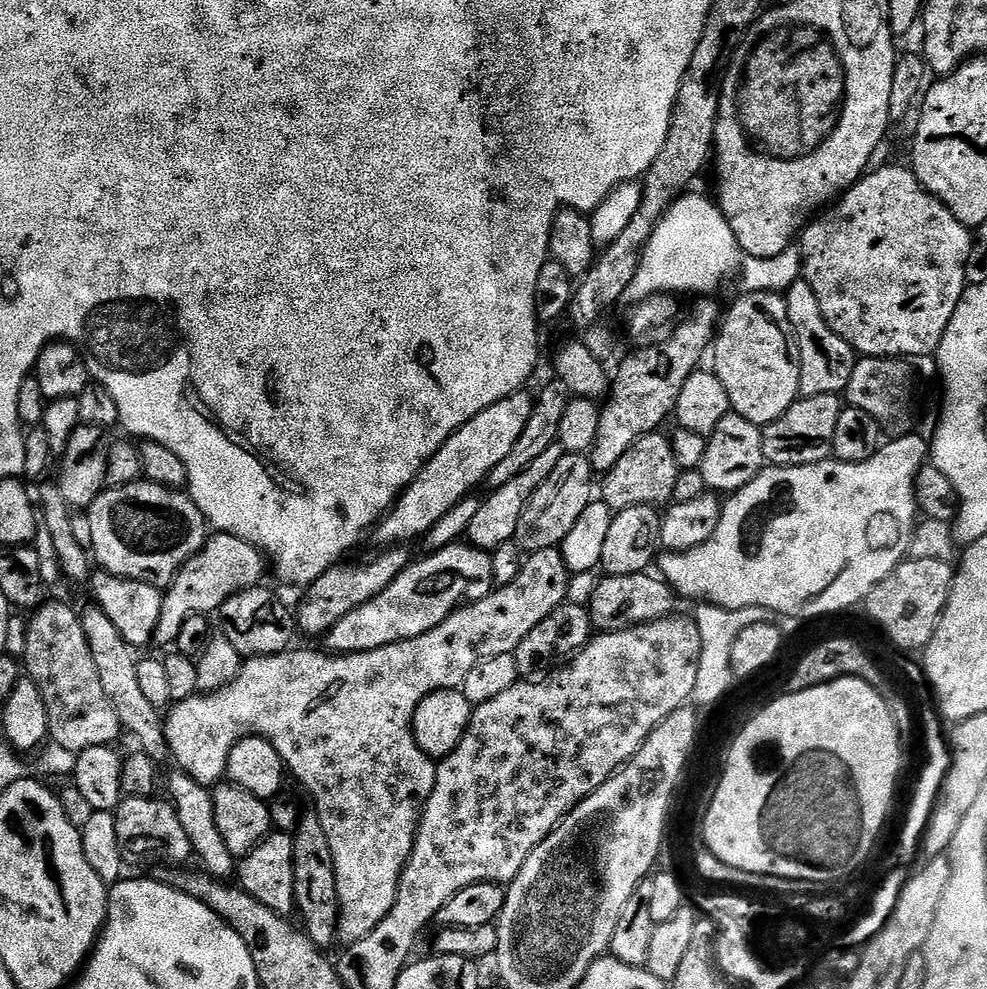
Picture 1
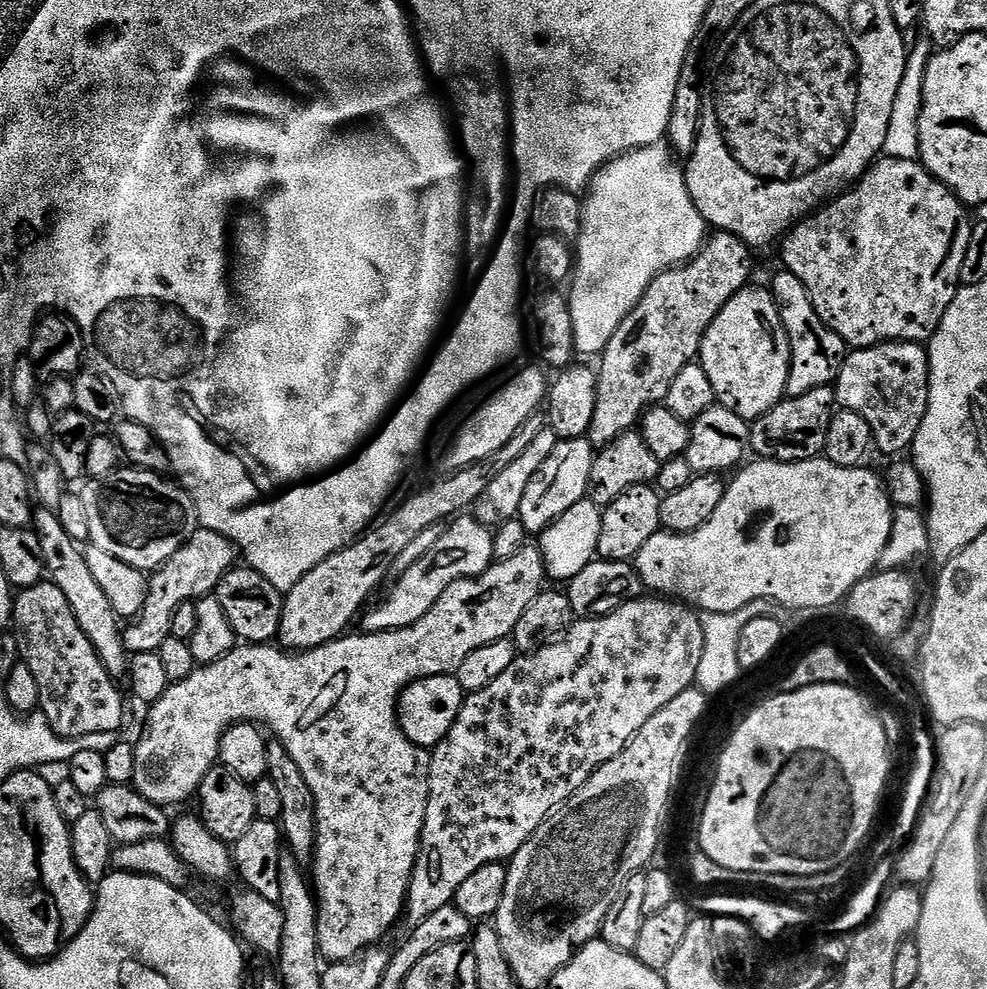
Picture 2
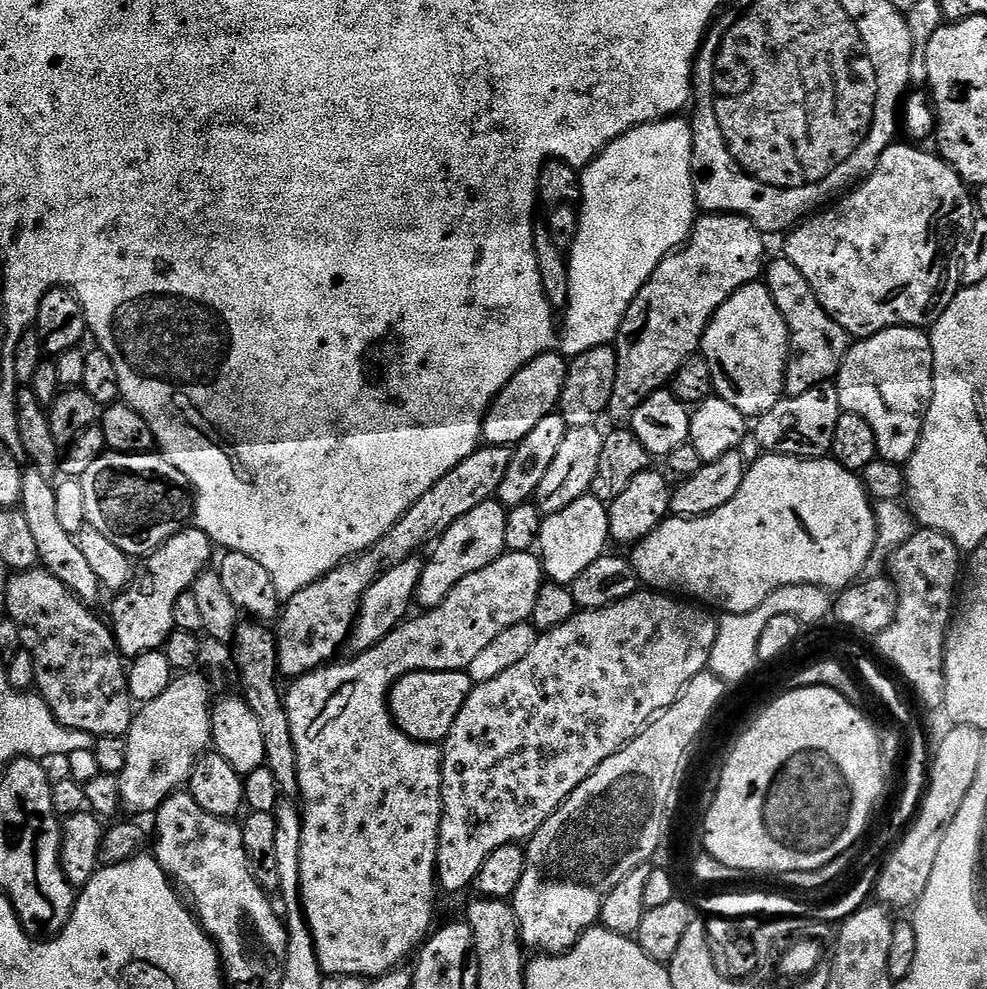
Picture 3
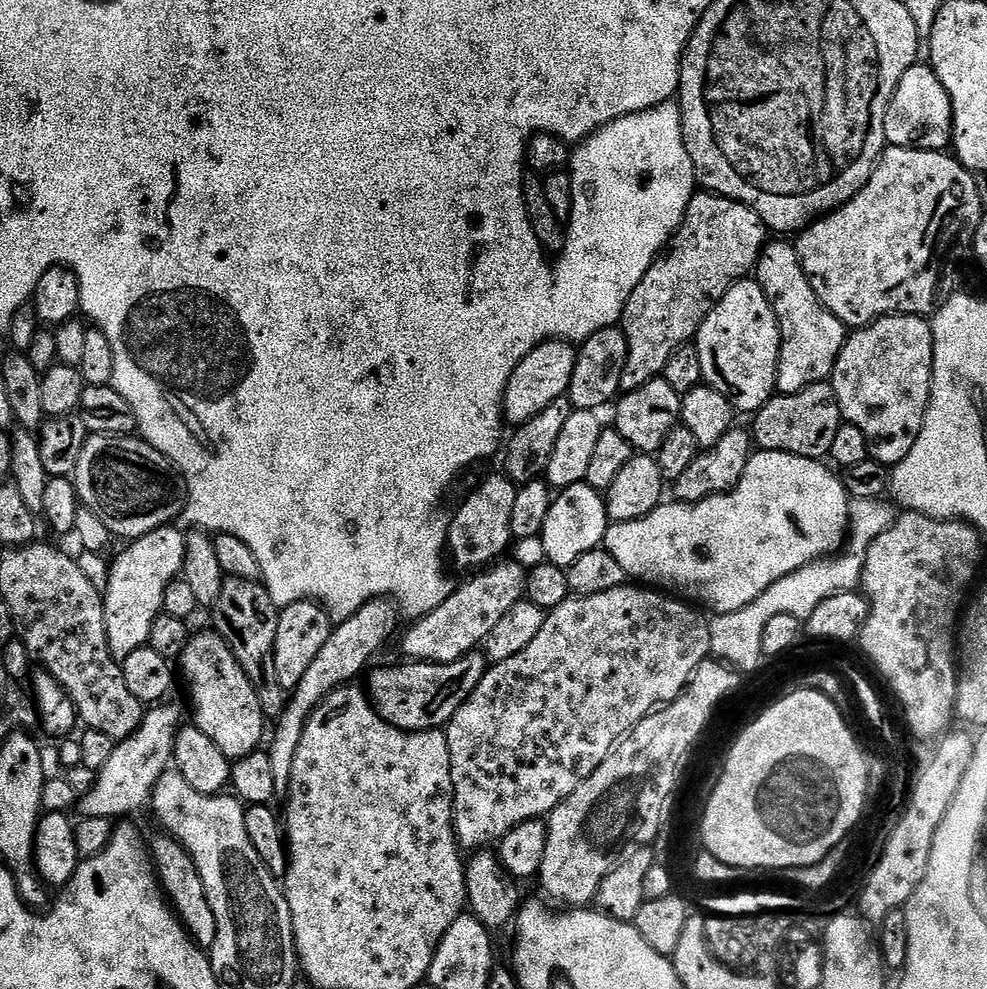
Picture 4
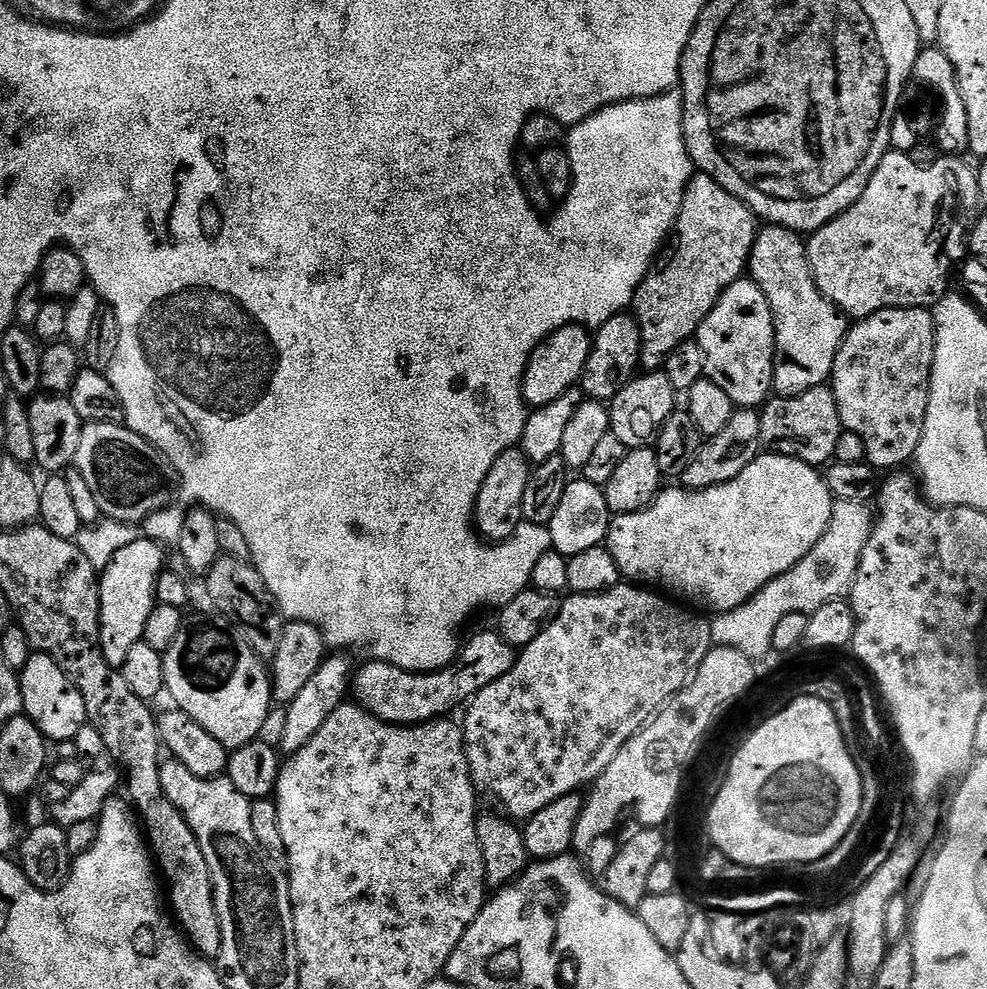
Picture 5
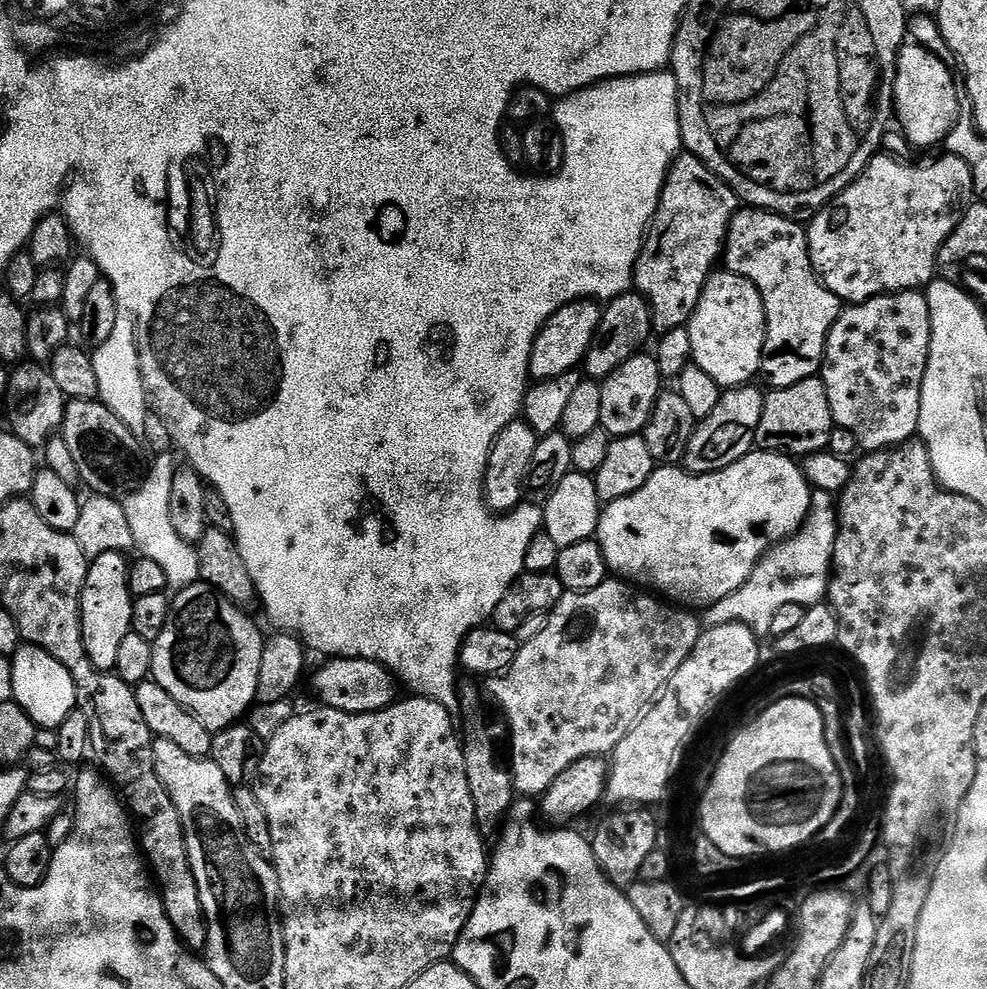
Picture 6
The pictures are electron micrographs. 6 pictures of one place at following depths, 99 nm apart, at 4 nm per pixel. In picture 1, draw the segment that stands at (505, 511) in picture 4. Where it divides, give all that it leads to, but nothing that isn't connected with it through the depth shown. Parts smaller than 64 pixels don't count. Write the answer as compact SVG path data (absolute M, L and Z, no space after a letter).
M457 542L423 558L410 563L380 594L336 622L326 633L327 651L332 654L365 652L418 638L418 634L434 630L434 626L457 608L486 598L494 590L492 558L481 548Z

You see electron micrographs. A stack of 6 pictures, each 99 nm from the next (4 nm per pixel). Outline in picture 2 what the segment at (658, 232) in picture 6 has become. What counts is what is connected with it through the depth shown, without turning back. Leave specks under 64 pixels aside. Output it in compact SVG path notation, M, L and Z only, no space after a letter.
M717 231L715 235L705 243L695 260L664 273L649 286L648 293L642 297L634 313L636 325L633 326L628 341L625 344L617 343L611 349L612 365L608 368L608 384L606 380L606 387L600 393L592 428L587 435L587 439L591 440L593 445L612 445L625 432L633 431L641 423L645 412L667 401L675 379L682 374L684 367L699 357L708 327L718 318L720 311L730 302L730 298L734 298L734 294L749 287L753 249L742 238L729 232Z

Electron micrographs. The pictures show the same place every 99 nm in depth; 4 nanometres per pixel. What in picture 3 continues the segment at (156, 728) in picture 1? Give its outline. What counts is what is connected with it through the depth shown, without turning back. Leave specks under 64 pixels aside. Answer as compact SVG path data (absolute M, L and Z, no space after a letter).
M31 466L24 470L22 498L20 499L19 507L33 534L33 539L36 541L40 560L39 565L54 574L84 604L95 605L94 602L102 595L97 575L87 565L86 558L82 555L82 550L77 548L75 537L66 534L66 530L63 529L58 517L56 517L54 486L51 484L49 477L44 476Z

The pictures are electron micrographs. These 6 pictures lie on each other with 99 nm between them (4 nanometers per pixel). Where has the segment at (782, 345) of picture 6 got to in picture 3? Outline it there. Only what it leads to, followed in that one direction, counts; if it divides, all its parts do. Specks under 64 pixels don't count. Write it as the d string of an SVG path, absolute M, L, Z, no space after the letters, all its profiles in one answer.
M783 258L769 263L766 268L766 283L782 318L788 327L788 369L784 375L784 391L788 396L806 394L814 386L835 381L844 356L850 347L850 337L818 302L810 282L802 278L798 266Z

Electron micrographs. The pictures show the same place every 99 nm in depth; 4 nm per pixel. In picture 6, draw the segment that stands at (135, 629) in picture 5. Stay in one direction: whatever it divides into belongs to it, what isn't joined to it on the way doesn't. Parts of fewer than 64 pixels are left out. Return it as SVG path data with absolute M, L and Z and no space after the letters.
M124 552L99 554L90 560L86 586L80 599L80 629L90 662L99 672L111 673L118 662L118 649L122 638L132 631L132 602L128 574L130 560Z

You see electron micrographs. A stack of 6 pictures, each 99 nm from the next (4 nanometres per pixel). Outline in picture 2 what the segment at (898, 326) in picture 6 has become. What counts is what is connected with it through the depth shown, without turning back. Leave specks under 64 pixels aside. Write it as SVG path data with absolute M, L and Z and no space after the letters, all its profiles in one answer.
M893 342L875 344L873 348L857 348L849 351L834 387L841 409L854 414L862 414L862 418L870 422L870 430L874 430L874 438L878 442L881 453L885 457L888 455L888 458L899 457L911 449L928 413L930 386L928 385L927 347L920 342Z

